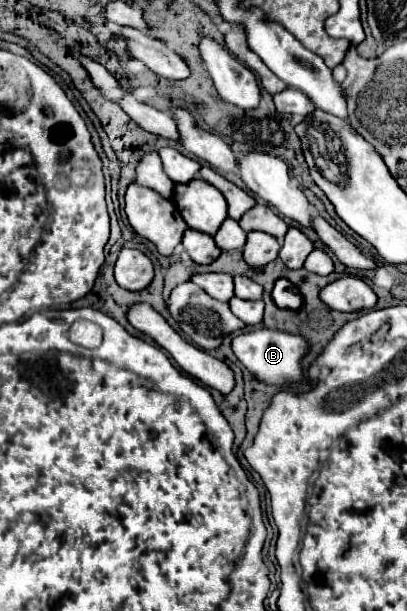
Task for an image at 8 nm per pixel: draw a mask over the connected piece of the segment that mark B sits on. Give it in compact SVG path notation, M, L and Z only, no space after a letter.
M254 330L240 334L232 340L234 354L252 374L256 374L256 378L260 378L266 384L278 384L278 386L302 378L300 360L306 354L306 348L308 344L304 342L302 336L292 336L276 330Z

